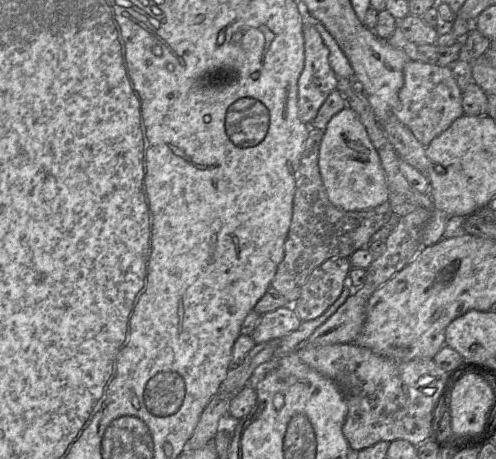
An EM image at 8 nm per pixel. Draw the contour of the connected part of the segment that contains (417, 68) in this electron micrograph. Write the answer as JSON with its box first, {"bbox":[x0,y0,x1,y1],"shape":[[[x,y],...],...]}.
{"bbox":[395,60,464,147],"shape":[[[410,60],[404,66],[403,74],[404,84],[399,91],[399,104],[395,116],[424,147],[427,147],[434,138],[464,114],[462,91],[453,77],[450,66]]]}

